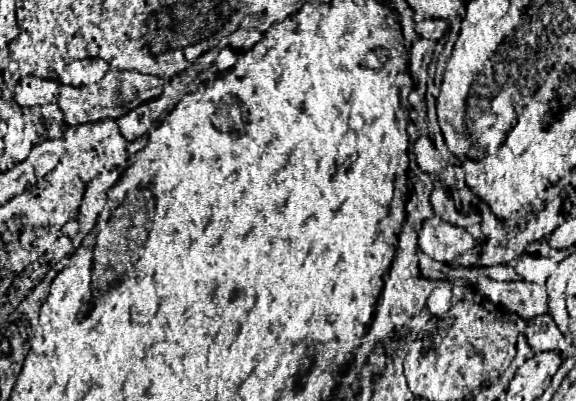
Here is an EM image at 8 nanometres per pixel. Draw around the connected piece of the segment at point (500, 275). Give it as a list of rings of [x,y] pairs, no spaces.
[[[494,266],[488,270],[492,280],[516,280],[516,272],[510,266]]]

